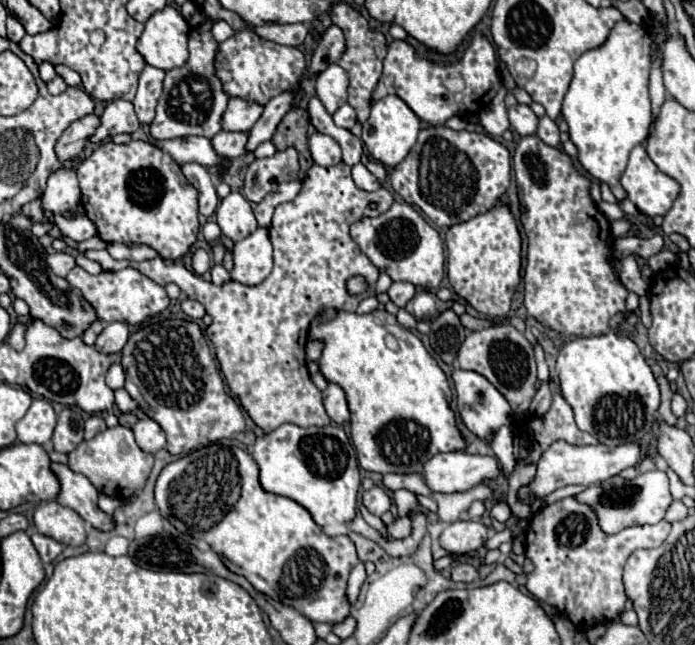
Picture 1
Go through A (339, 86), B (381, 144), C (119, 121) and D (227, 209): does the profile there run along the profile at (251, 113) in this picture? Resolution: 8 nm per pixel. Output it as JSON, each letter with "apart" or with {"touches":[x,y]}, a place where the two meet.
{"A":"apart","B":"apart","C":"apart","D":"apart"}

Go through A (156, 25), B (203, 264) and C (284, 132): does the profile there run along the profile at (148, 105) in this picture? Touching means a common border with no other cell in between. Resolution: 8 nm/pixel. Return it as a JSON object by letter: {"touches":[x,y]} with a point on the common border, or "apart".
{"A":{"touches":[156,66]},"B":"apart","C":"apart"}

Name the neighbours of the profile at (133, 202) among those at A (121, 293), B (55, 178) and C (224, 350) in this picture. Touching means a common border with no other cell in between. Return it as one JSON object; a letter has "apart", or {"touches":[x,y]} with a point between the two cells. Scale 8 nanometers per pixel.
{"A":"apart","B":{"touches":[78,184]},"C":{"touches":[165,259]}}

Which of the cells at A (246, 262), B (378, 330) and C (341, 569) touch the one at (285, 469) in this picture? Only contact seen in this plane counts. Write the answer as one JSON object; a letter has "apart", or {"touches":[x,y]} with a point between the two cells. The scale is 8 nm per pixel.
{"A":"apart","B":{"touches":[355,451]},"C":{"touches":[279,494]}}

